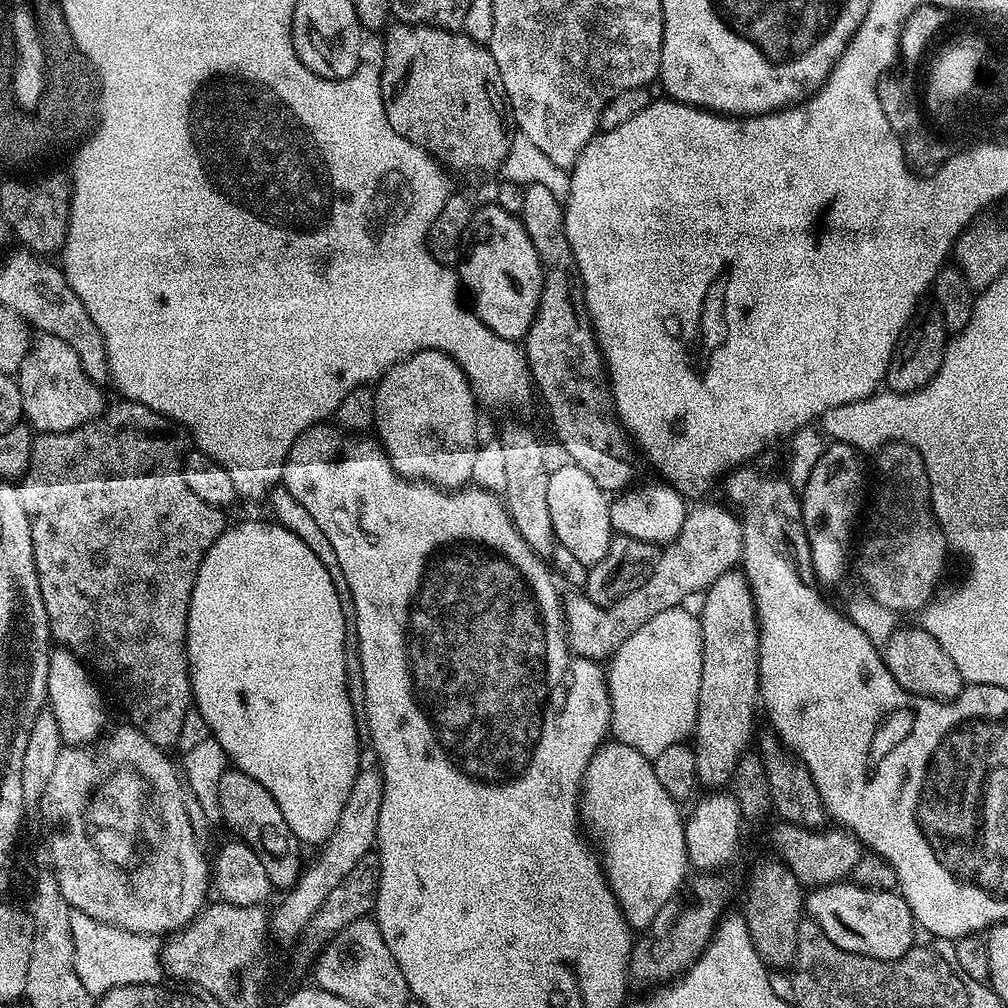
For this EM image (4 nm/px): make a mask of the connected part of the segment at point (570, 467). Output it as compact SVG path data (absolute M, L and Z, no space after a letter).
M564 462L561 468L553 467L548 473L546 499L550 505L550 522L559 547L570 550L578 562L591 566L606 558L614 531L610 522L609 497L578 465Z

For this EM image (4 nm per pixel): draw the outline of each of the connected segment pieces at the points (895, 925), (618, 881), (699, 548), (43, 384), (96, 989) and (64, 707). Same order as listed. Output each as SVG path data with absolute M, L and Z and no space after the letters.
M853 882L813 887L806 896L806 912L835 946L854 954L894 960L905 956L914 946L912 911L895 891L860 888Z
M619 742L601 744L584 775L583 791L586 798L580 802L582 824L586 832L588 828L589 834L596 839L595 847L598 849L600 863L604 866L604 877L608 879L610 890L619 902L629 928L648 928L652 919L671 902L684 875L690 872L684 837L685 817L676 816L677 801L670 800L667 794L660 791L658 778L652 776L652 760Z
M723 503L721 504L704 504L701 508L696 509L693 507L687 513L685 521L682 522L681 532L663 549L665 552L660 557L658 557L659 555L655 557L657 560L656 565L652 568L652 573L649 571L636 588L629 590L615 603L604 607L594 603L584 594L576 594L572 597L570 606L578 606L578 614L576 614L576 608L568 608L566 613L567 640L568 647L576 656L586 657L587 660L597 662L611 659L622 644L630 638L630 635L640 630L642 626L646 626L646 622L650 622L650 618L662 614L662 610L681 607L687 596L692 596L695 592L703 593L715 580L722 578L722 574L733 571L741 563L744 554L741 517L737 513L735 516L734 513L727 512L727 510L732 510L725 507Z
M49 332L39 333L31 341L26 358L20 364L18 383L24 407L23 419L37 433L69 432L104 413L106 399L101 385L94 383L82 370L78 354Z
M73 911L71 916L71 934L74 936L75 969L83 986L93 996L104 995L118 986L157 984L164 976L163 964L161 962L163 945L159 937L146 935L142 932L122 930L121 927L110 926L108 923L90 918L89 915L77 911Z
M56 650L48 657L48 699L50 710L58 722L61 741L68 746L92 742L100 731L105 731L108 716L104 713L104 696L100 688L88 677L89 669L79 656L67 650Z

